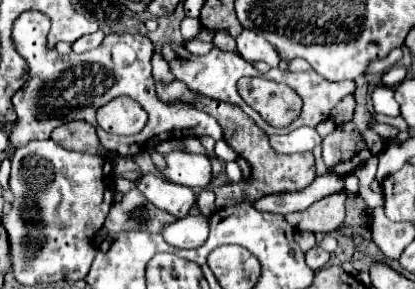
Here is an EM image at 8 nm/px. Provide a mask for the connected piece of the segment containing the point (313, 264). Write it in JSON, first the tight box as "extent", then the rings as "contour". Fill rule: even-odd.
{"extent":[306,246,330,272],"contour":[[[316,246],[316,248],[312,248],[312,250],[306,252],[306,264],[308,264],[314,272],[320,270],[322,266],[326,266],[328,260],[330,260],[330,254],[324,252],[320,246]]]}

